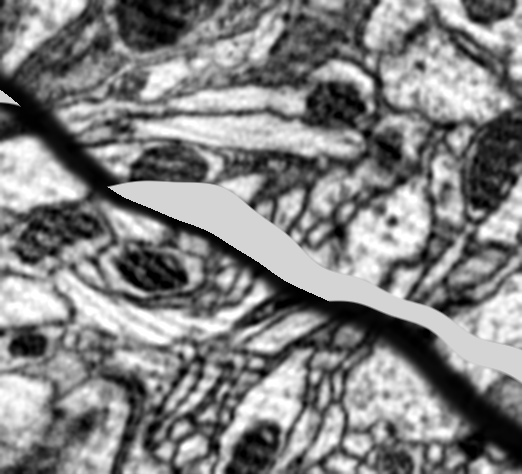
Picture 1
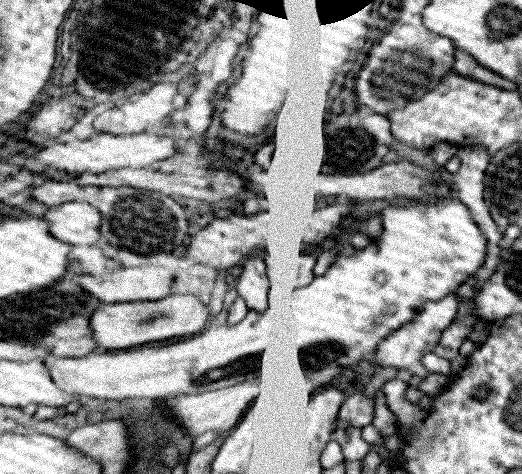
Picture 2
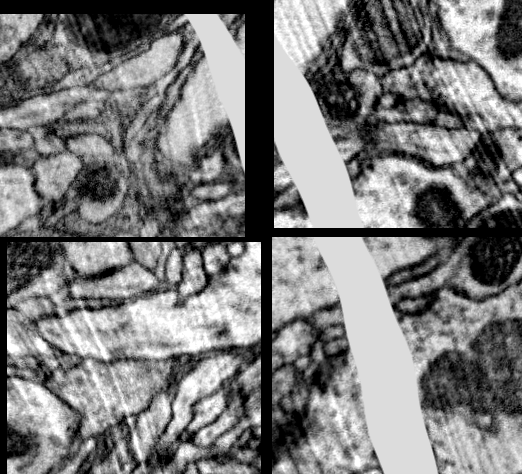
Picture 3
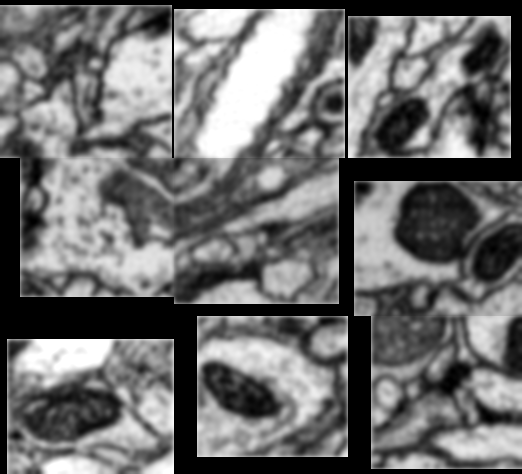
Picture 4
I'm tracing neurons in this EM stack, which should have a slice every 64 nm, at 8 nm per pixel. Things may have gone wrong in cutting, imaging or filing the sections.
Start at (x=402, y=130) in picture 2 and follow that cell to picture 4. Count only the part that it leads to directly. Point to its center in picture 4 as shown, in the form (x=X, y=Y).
(x=504, y=397)

